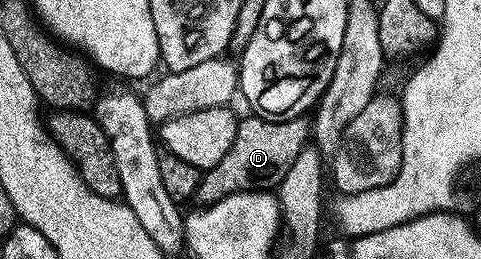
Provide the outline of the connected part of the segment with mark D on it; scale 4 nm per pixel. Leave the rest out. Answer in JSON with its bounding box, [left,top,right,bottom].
[195,114,312,206]

